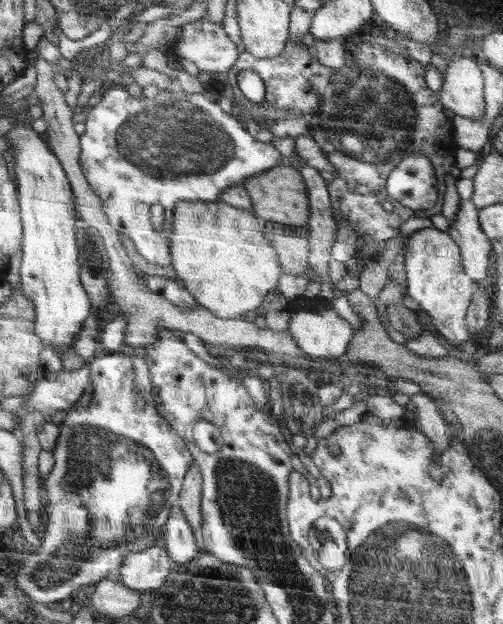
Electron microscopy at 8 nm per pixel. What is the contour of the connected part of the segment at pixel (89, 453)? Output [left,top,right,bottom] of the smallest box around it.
[16,350,193,604]

